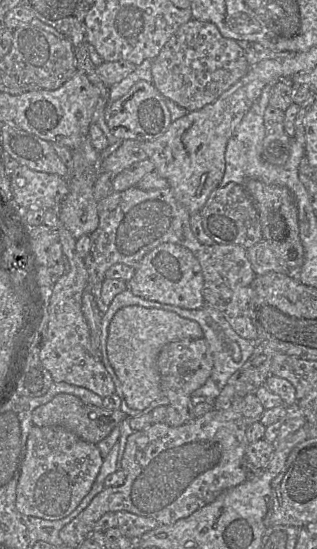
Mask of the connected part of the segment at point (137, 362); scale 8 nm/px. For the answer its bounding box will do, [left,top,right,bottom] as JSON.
[106,306,203,410]

